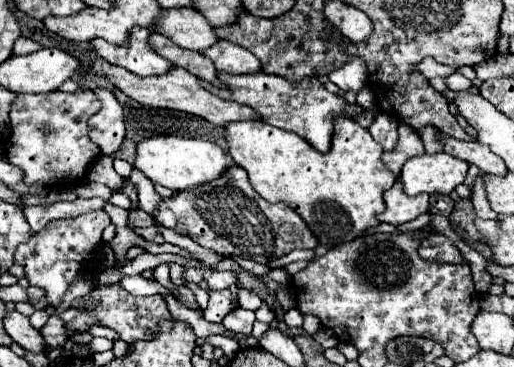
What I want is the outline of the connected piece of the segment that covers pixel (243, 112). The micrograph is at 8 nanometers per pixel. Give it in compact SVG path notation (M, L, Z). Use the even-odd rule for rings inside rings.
M97 59L91 67L91 73L93 75L101 75L101 77L107 77L119 91L123 91L127 97L135 99L137 103L145 105L145 107L159 107L159 109L175 109L175 111L185 111L185 113L191 113L191 115L197 115L197 117L203 117L207 119L209 123L213 125L227 125L231 121L249 121L249 119L257 119L257 113L251 109L251 107L245 107L245 105L239 105L239 103L233 103L233 101L225 101L209 91L205 91L201 85L199 85L199 79L195 75L191 75L187 69L181 69L181 67L175 67L165 73L165 75L157 75L157 77L139 77L139 75L133 75L129 71L125 71L123 67L115 67L111 63L105 63L105 59Z

